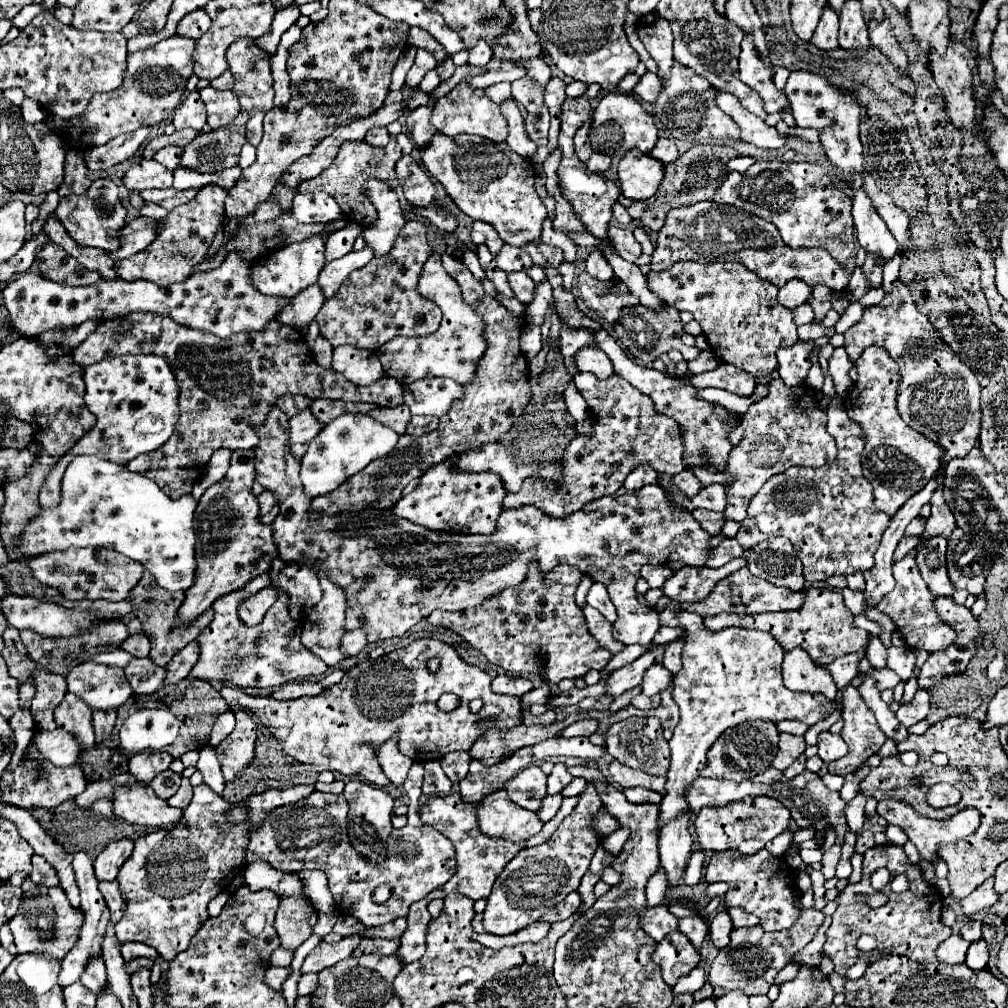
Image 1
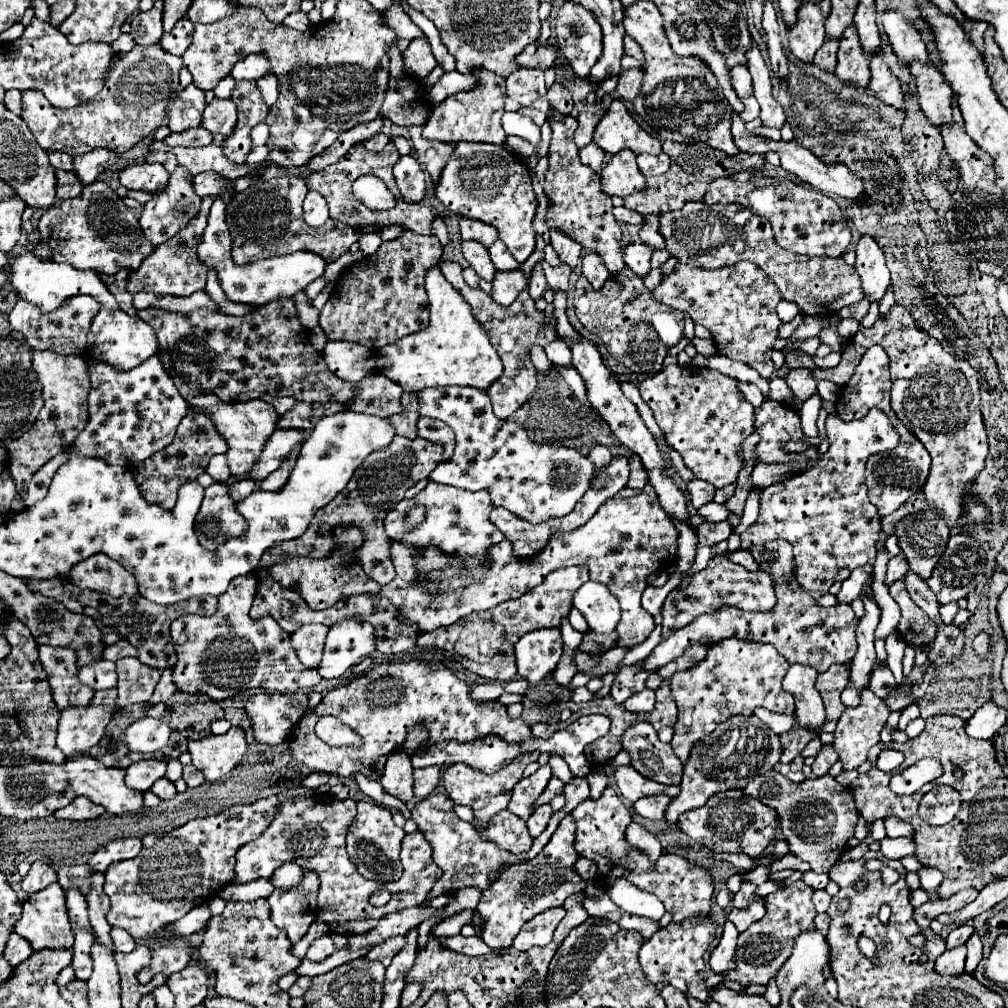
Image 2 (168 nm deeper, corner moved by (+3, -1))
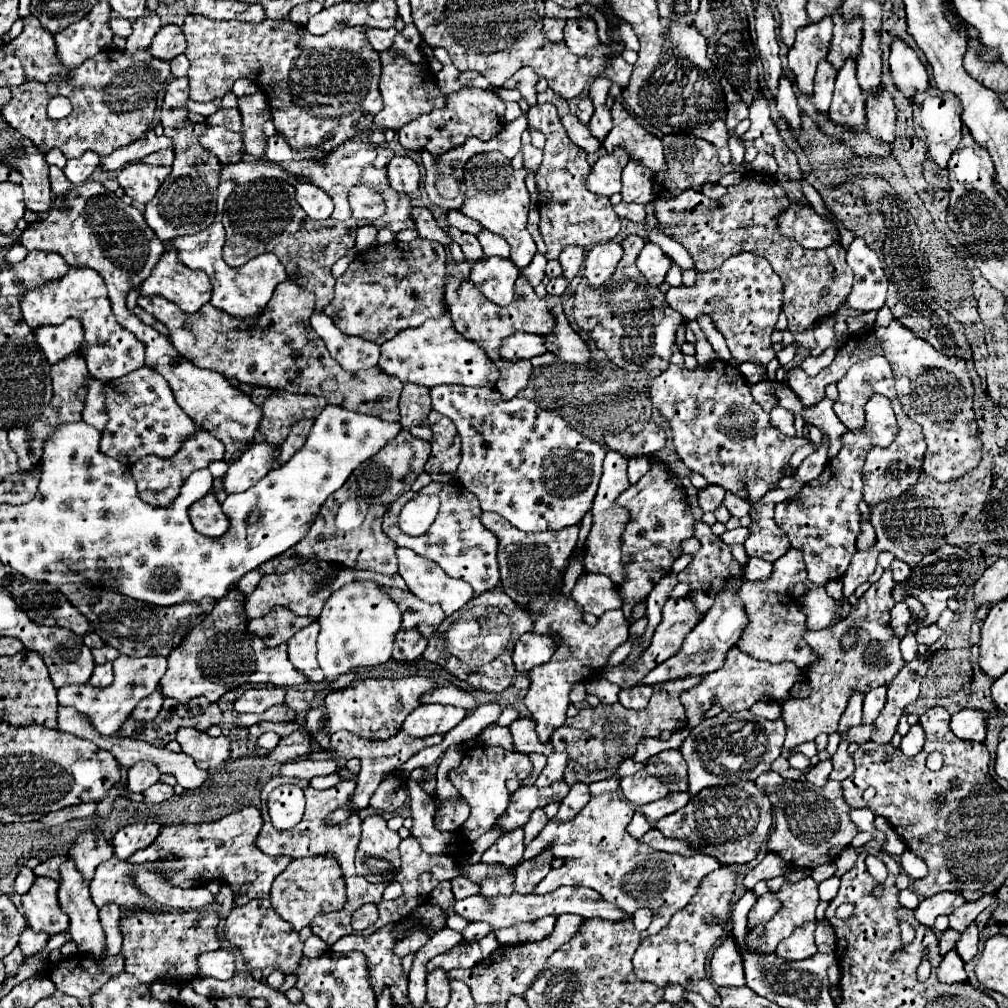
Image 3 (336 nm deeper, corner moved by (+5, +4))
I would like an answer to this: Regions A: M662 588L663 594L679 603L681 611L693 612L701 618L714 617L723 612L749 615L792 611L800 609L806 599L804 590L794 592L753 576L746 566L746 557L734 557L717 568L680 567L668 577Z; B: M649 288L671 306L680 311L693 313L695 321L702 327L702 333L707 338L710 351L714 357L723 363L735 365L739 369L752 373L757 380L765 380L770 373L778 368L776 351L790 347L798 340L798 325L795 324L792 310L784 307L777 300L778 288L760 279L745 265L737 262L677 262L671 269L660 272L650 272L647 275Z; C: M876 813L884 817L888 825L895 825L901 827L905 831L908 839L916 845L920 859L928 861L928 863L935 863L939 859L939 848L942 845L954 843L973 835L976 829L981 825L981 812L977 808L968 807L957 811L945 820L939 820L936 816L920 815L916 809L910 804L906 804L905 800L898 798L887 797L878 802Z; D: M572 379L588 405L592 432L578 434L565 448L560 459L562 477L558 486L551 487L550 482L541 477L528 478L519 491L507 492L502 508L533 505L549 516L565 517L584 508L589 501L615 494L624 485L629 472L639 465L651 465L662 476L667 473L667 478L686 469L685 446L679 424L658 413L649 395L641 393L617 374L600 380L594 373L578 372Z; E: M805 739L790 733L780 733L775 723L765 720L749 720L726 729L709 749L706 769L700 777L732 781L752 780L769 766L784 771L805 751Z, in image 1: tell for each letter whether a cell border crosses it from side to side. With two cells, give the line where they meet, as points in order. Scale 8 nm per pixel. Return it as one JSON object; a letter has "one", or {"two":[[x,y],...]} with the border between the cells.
{"A":{"two":[[745,567],[741,567],[721,579],[702,600],[681,601],[679,603]]},"B":"one","C":"one","D":"one","E":{"two":[[780,733],[778,735],[777,750],[772,758],[772,765]]}}

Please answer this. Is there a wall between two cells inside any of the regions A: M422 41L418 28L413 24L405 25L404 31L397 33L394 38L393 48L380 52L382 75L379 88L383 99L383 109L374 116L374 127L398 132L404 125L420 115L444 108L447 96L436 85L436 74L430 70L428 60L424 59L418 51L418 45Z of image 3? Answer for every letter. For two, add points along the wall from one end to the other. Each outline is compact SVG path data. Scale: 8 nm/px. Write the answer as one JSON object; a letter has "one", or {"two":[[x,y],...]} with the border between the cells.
{"A":"one"}

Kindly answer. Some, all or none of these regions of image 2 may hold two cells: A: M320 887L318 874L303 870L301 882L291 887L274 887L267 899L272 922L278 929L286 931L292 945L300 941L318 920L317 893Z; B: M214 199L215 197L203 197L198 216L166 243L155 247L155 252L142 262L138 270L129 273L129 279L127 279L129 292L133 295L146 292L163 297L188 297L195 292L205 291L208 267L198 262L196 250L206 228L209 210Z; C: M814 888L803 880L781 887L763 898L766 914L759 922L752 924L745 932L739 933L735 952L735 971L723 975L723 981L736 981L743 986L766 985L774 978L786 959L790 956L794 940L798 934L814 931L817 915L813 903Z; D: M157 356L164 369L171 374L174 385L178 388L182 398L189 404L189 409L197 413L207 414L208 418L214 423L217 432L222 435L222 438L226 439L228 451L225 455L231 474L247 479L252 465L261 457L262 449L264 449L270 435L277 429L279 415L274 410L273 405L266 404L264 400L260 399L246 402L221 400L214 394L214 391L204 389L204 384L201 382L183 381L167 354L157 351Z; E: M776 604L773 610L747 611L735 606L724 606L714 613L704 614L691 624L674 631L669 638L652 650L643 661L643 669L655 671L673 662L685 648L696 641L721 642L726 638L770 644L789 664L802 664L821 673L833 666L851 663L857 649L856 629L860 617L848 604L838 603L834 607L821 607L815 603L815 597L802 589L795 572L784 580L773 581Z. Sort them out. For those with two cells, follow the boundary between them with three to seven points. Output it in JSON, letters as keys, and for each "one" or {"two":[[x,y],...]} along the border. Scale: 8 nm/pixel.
{"A":"one","B":"one","C":"one","D":"one","E":"one"}

